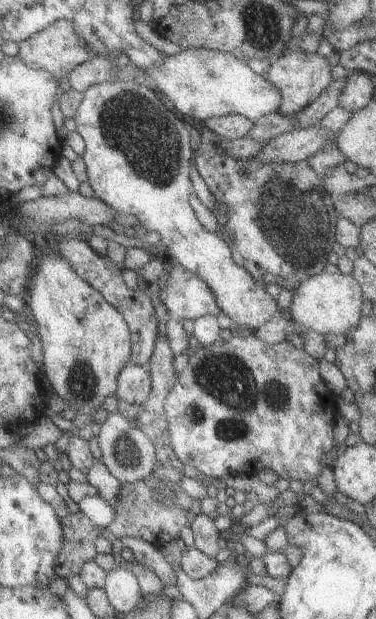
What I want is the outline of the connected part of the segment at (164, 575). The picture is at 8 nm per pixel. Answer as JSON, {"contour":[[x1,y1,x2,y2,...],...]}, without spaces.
{"contour":[[133,537,118,538,123,547,129,548,134,556,134,563,145,565,164,584,167,591,171,591,176,583,176,574,165,556,158,550,158,546]]}

